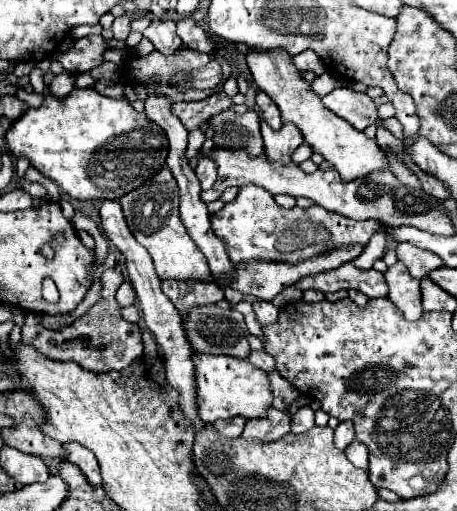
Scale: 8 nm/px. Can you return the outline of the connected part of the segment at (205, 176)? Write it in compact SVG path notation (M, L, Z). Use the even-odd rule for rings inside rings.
M200 159L196 165L196 175L200 179L202 189L210 189L216 183L216 167L208 159Z

